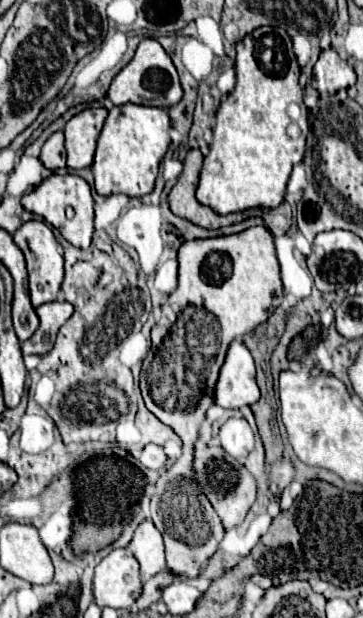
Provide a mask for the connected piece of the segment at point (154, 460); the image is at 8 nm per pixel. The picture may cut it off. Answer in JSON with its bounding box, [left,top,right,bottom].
[140,444,166,470]

